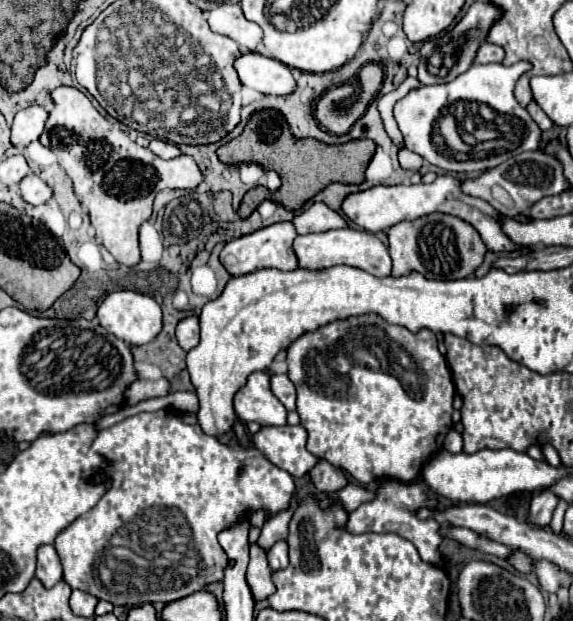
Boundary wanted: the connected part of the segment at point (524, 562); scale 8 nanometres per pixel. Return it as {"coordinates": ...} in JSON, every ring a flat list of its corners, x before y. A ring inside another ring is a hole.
{"coordinates":[[514,550,514,558,506,558,506,562,522,574,530,574,530,566,534,566,536,560,530,558,528,554,522,554,522,550]]}

